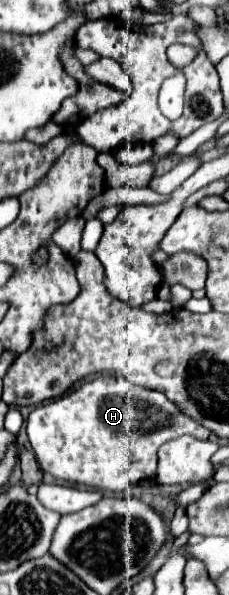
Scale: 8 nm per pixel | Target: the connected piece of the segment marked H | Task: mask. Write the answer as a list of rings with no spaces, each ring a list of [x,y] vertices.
[[[102,374],[90,382],[84,382],[80,388],[66,394],[64,398],[38,404],[28,416],[26,434],[36,452],[40,468],[52,474],[54,478],[66,480],[70,484],[84,484],[90,488],[124,492],[130,484],[148,480],[156,474],[158,448],[164,442],[180,438],[184,434],[206,440],[210,436],[210,430],[198,424],[196,420],[184,416],[162,392],[138,388],[120,374]]]

